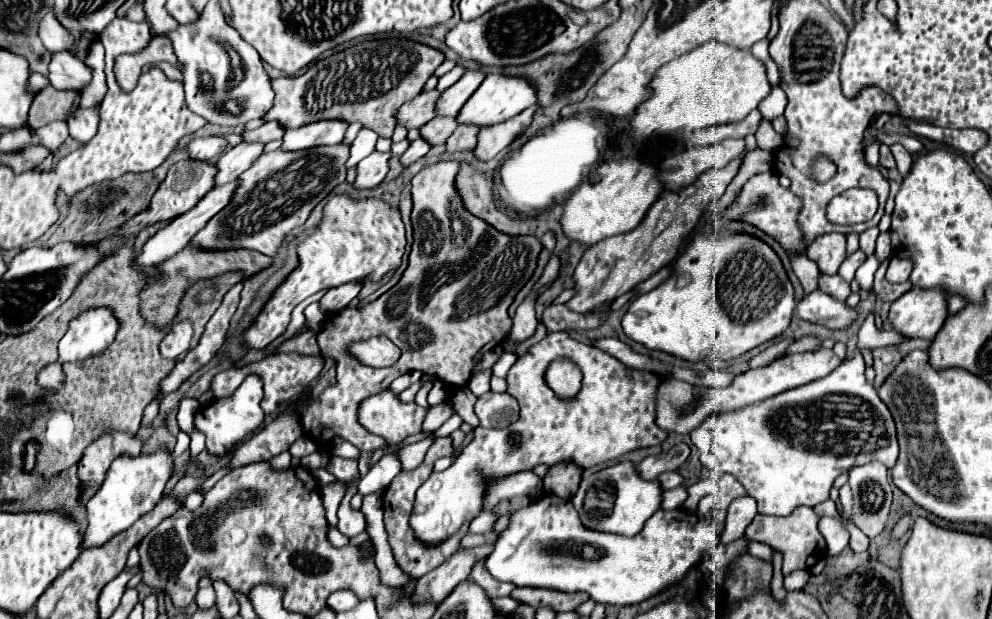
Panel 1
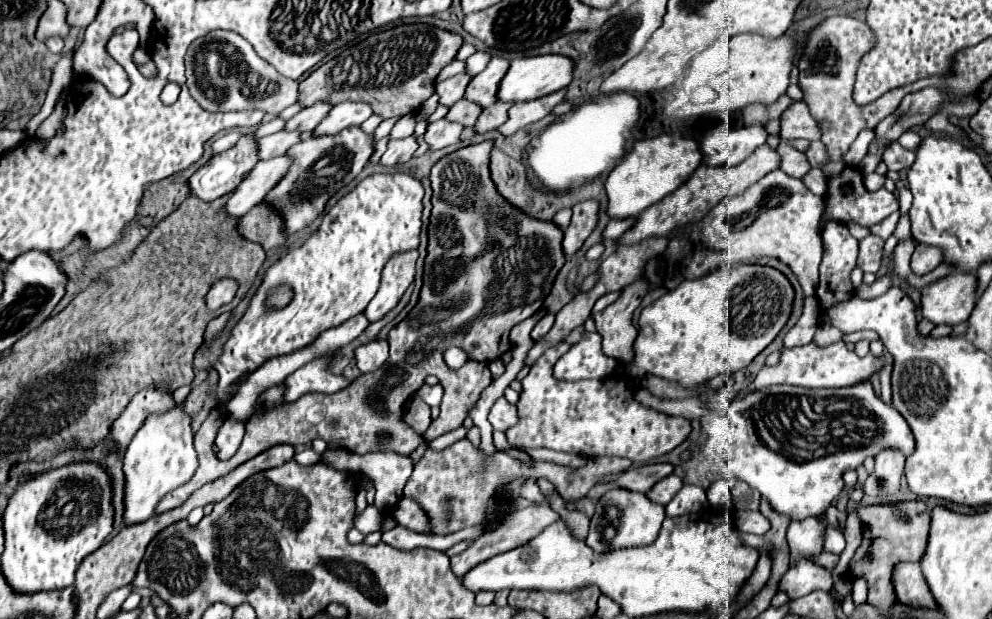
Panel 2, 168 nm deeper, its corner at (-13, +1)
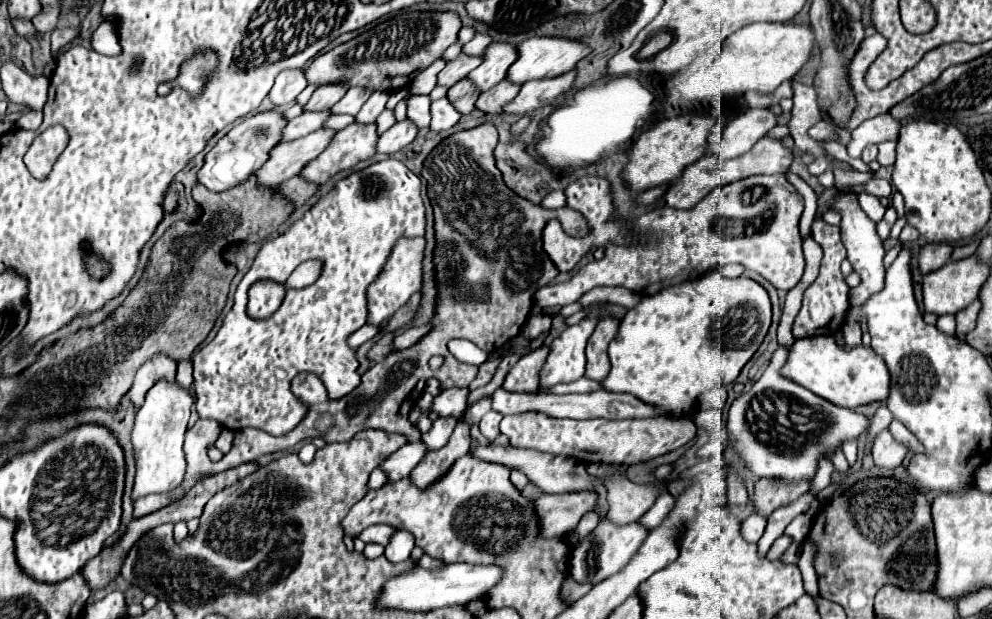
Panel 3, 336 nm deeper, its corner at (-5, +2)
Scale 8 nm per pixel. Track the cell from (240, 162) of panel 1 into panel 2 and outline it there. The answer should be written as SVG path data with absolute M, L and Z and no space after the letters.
M280 130L276 134L270 134L270 136L264 136L260 140L260 158L266 160L266 158L274 158L278 154L286 154L294 144L300 142L300 132L296 130Z

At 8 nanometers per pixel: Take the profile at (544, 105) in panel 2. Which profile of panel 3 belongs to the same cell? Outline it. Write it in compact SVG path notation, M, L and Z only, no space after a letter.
M570 71L570 73L564 73L554 79L540 79L540 81L524 83L520 93L504 107L504 113L526 115L534 109L550 105L558 95L566 93L572 87L574 77L576 77L576 71Z

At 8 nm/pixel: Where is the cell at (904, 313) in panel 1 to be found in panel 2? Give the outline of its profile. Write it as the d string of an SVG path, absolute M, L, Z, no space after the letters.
M952 272L922 288L922 316L934 324L960 324L976 306L976 272Z

